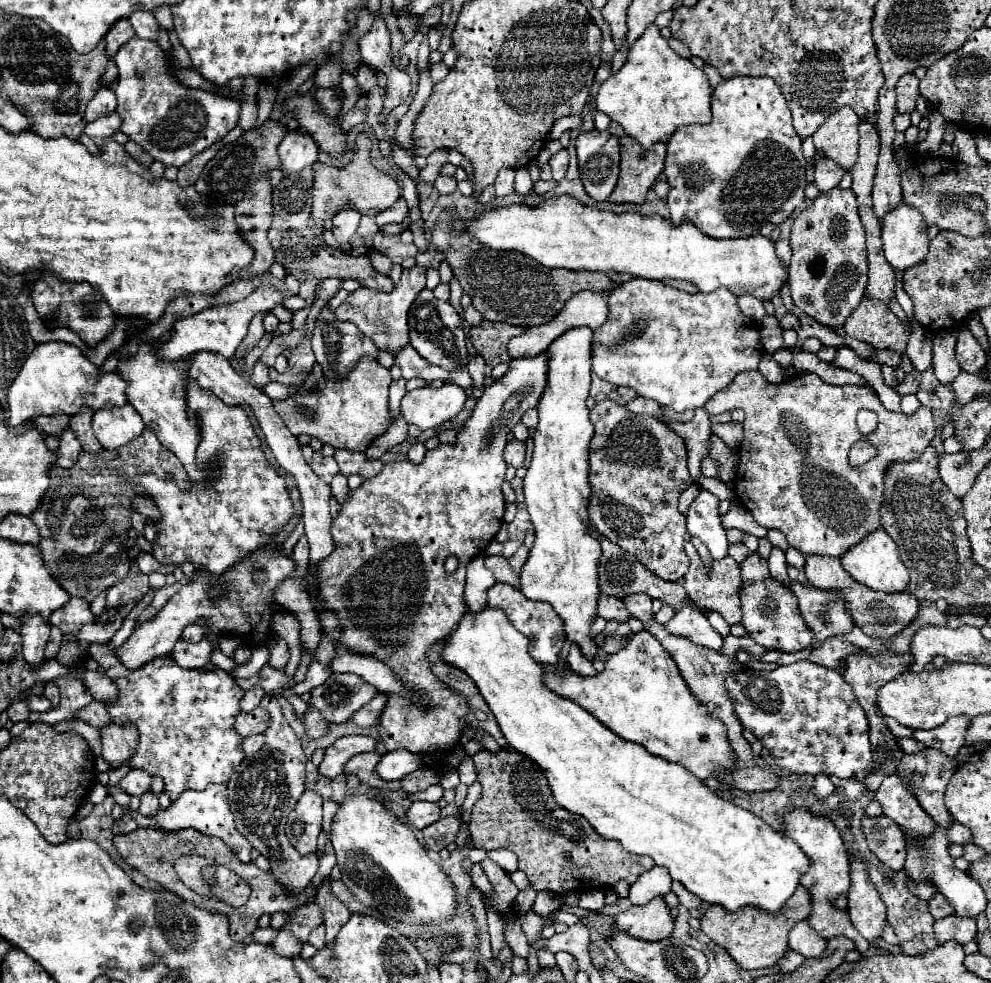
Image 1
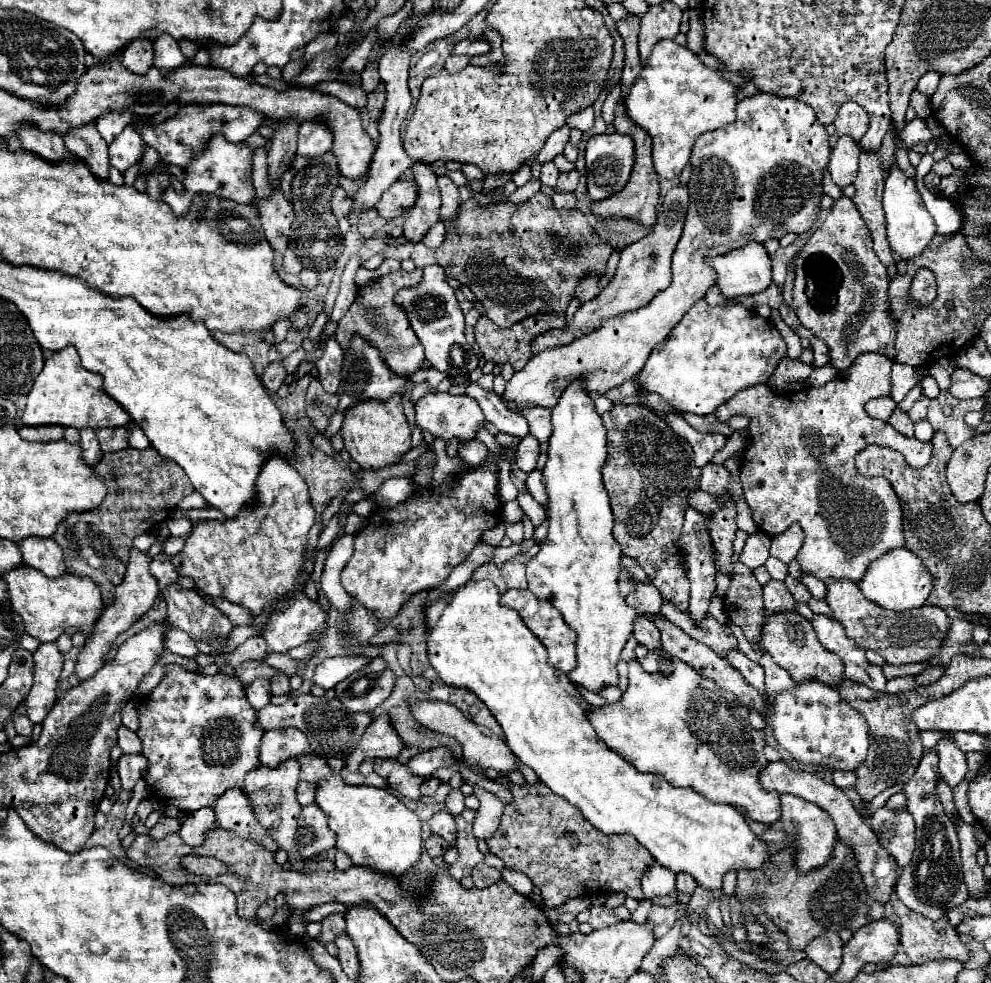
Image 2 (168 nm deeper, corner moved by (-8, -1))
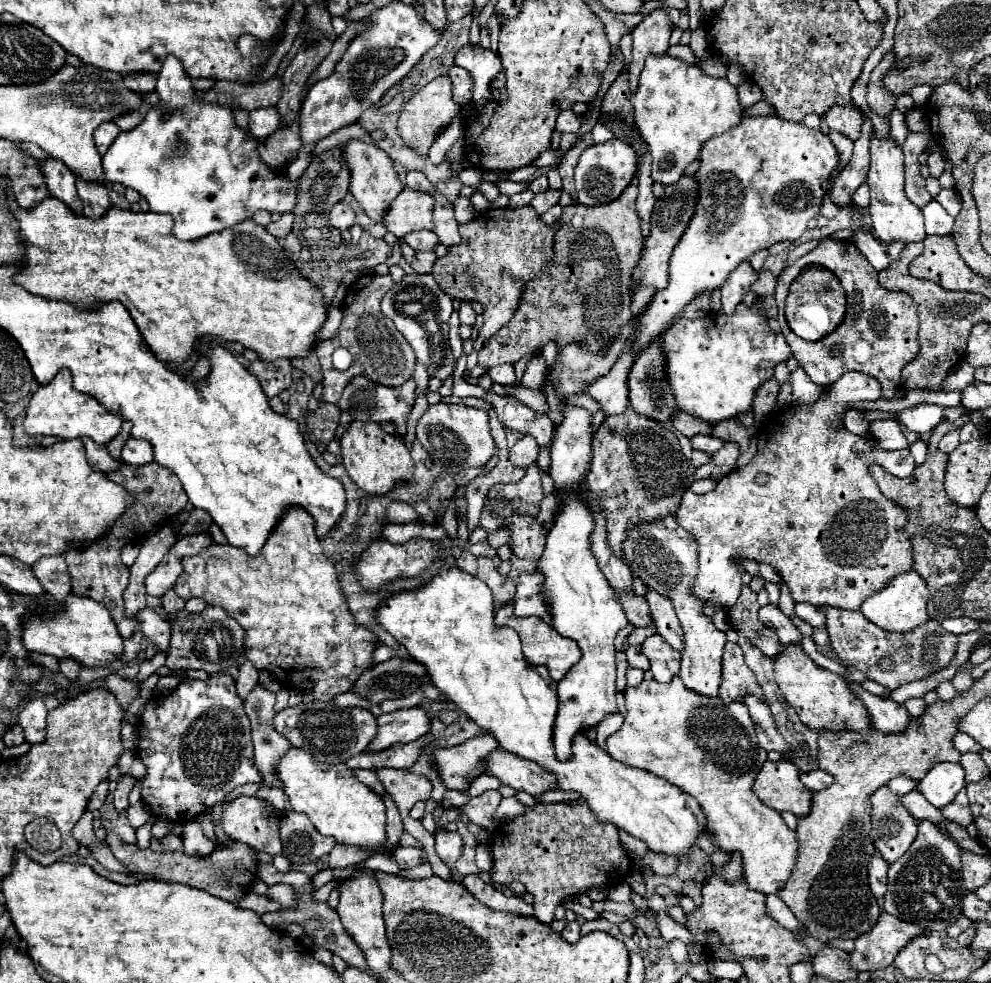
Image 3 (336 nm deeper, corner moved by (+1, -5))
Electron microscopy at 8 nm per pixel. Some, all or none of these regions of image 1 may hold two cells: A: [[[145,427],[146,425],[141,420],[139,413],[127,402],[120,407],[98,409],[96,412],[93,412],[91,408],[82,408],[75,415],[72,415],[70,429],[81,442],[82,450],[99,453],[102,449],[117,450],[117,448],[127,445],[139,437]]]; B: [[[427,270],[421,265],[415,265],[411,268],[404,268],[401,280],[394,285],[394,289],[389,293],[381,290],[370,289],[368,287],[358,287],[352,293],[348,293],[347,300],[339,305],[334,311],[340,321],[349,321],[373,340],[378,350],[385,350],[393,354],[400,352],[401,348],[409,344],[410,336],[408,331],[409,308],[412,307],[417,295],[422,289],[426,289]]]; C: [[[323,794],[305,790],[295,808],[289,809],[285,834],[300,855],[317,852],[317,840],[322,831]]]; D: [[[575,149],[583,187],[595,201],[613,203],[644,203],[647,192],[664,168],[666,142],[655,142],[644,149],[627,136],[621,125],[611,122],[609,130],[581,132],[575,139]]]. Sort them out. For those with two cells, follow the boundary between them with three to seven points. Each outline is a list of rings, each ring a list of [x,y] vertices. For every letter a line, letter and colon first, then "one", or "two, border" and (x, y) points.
A: two, border (94, 412), (91, 418), (91, 430), (102, 448)
B: one
C: one
D: two, border (608, 130), (617, 137), (619, 143), (619, 170), (615, 186), (608, 196), (609, 199)

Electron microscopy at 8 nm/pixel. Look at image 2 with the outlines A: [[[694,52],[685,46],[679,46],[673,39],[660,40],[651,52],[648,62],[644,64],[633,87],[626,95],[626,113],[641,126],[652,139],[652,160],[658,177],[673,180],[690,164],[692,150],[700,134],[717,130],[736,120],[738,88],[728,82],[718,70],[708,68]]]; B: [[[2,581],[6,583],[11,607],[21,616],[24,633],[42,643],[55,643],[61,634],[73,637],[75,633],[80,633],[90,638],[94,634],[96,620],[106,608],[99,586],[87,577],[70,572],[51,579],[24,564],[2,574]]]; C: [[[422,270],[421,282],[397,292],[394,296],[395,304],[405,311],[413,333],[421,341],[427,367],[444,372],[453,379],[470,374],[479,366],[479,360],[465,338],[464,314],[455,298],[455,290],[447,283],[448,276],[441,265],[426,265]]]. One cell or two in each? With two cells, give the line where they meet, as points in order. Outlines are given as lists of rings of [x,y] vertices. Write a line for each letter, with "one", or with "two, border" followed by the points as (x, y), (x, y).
A: one
B: one
C: one

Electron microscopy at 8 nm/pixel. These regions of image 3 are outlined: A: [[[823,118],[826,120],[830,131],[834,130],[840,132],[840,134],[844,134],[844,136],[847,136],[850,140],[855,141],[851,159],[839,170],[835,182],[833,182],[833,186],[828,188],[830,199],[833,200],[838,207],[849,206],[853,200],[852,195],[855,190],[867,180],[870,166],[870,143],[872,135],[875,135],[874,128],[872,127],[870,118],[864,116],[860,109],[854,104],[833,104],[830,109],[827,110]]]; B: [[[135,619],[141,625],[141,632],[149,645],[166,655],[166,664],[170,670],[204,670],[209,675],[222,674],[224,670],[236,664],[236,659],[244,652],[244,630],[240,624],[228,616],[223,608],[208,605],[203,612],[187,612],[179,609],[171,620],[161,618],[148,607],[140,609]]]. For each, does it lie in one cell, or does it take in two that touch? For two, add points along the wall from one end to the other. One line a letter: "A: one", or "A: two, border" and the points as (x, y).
A: two, border (861, 113), (860, 132), (858, 139), (855, 141)
B: two, border (169, 621), (170, 640), (167, 653)

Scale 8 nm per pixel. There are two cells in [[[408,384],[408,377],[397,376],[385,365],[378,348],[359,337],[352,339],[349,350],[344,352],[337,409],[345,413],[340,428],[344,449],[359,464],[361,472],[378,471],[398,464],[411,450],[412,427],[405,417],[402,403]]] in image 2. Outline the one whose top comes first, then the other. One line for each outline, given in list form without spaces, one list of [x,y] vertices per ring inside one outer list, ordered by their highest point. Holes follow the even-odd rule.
[[[354,337],[350,342],[349,350],[344,352],[342,380],[337,392],[340,398],[337,409],[346,412],[348,408],[366,400],[387,401],[392,396],[402,396],[406,393],[408,384],[410,384],[408,377],[397,376],[385,365],[378,348],[371,346],[364,339]]]
[[[392,396],[387,401],[366,400],[348,408],[344,412],[343,423],[340,428],[340,435],[345,442],[345,450],[351,454],[354,462],[357,462],[362,471],[378,471],[402,461],[404,455],[411,450],[411,429],[407,417],[404,414],[402,396]]]

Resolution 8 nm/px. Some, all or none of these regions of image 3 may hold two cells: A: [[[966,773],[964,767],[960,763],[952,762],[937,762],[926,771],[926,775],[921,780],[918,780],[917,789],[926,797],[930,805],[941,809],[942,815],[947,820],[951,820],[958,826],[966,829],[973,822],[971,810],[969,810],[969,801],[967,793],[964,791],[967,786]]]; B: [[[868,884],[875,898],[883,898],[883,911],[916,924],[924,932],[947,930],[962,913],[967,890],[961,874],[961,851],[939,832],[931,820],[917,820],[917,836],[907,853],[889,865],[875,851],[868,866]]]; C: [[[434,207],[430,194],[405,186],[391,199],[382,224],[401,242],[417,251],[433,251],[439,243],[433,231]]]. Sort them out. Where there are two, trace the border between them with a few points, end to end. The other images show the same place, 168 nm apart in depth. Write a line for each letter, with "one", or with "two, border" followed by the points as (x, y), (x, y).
A: two, border (963, 790), (953, 800), (941, 809)
B: two, border (889, 865), (886, 872), (886, 891), (883, 897)
C: two, border (432, 229), (414, 229), (409, 231), (401, 240)

